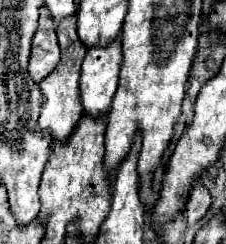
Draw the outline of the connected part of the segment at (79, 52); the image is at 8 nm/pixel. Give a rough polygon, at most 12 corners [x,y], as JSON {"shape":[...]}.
{"shape":[[75,18],[57,26],[61,62],[39,84],[39,128],[67,142],[83,116]]}

